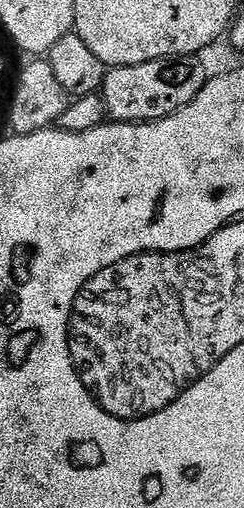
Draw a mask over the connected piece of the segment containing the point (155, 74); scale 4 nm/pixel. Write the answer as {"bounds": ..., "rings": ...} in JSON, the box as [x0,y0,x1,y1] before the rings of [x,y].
{"bounds":[101,56,208,122],"rings":[[[198,56],[185,58],[161,58],[144,64],[115,66],[107,69],[106,79],[102,81],[101,95],[106,105],[106,113],[116,122],[155,122],[157,118],[168,116],[189,104],[206,87],[208,73],[202,67],[203,59]]]}

